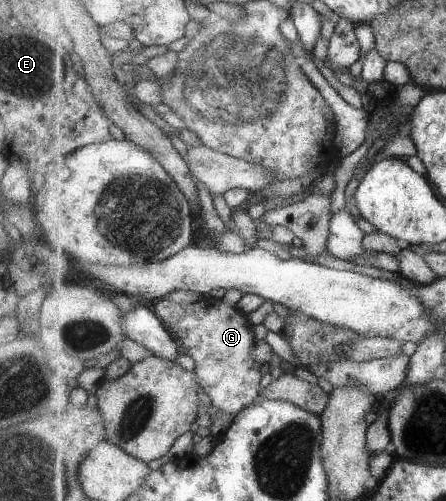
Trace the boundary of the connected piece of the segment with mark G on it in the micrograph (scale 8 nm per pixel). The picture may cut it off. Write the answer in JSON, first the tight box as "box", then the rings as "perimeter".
{"box":[154,295,262,416],"perimeter":[[[207,295],[190,305],[170,301],[167,297],[160,298],[154,310],[182,343],[185,354],[193,360],[196,381],[207,394],[211,405],[220,412],[234,416],[255,403],[262,389],[262,365],[252,357],[257,340],[252,335],[252,323],[243,311],[224,303],[222,298]]]}

